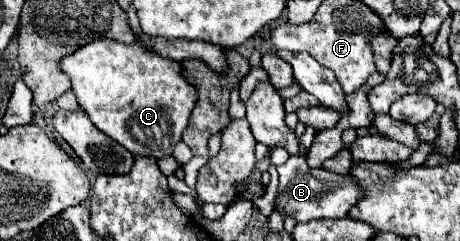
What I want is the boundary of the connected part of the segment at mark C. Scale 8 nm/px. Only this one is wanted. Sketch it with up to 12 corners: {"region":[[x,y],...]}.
{"region":[[93,40],[61,60],[129,152],[169,156],[199,96],[179,62]]}

